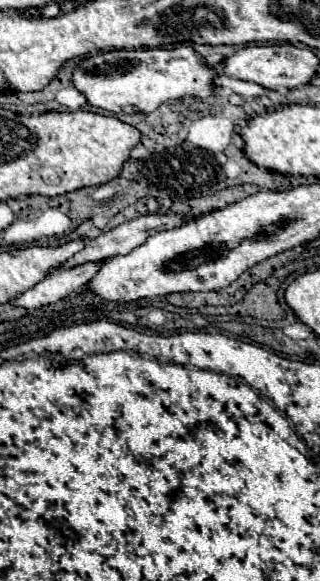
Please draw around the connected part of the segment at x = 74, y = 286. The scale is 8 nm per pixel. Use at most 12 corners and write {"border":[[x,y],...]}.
{"border":[[104,261],[60,269],[16,297],[38,309],[84,289]]}

